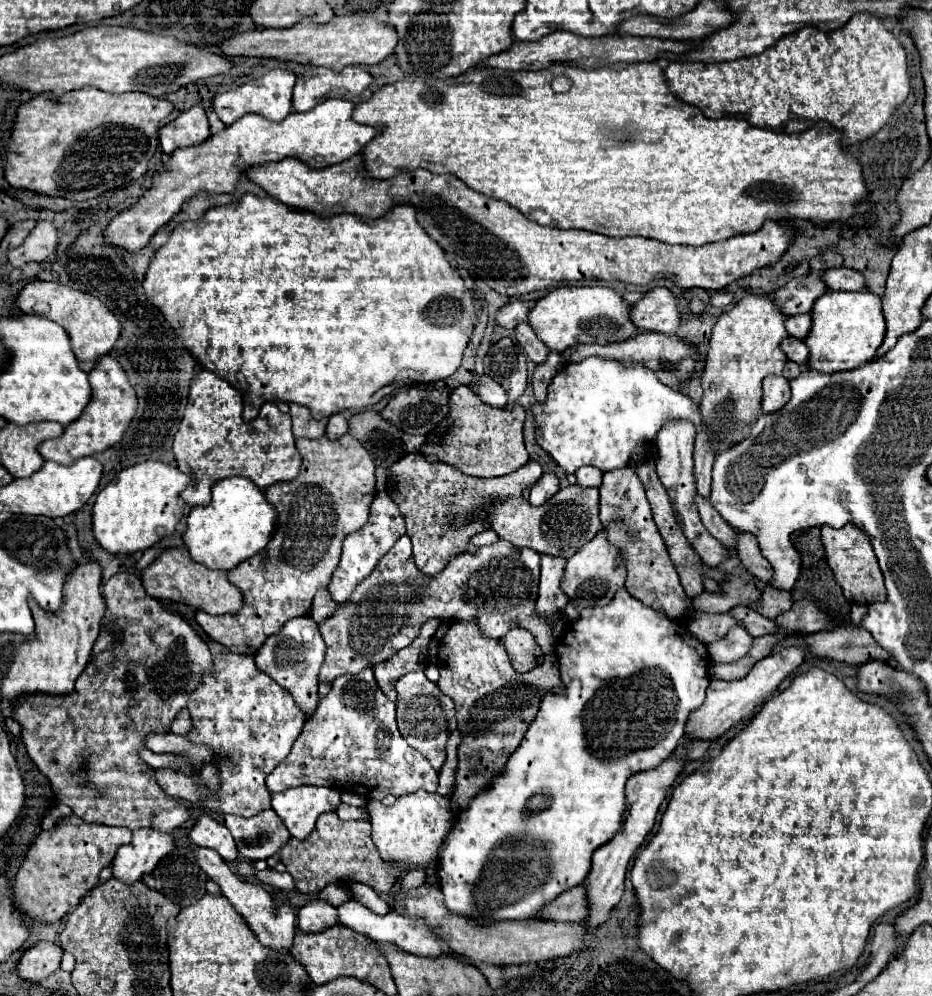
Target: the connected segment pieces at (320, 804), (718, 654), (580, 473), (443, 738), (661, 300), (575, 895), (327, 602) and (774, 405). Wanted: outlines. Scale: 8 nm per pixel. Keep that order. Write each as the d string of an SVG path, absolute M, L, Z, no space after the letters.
M299 786L299 788L289 788L287 792L277 792L273 794L273 810L281 816L283 824L291 832L293 838L305 840L309 832L315 828L315 822L321 814L325 812L335 812L337 806L341 804L341 790L337 788L323 788L323 786Z
M739 624L729 630L723 640L709 644L709 656L713 663L730 663L737 661L747 650L751 650L753 636Z
M583 466L575 472L577 476L577 482L581 486L593 486L593 488L599 488L601 486L601 476L603 472L599 468L593 468L593 466Z
M405 674L395 684L397 690L397 724L399 732L407 740L407 744L415 750L419 750L433 768L441 768L447 758L447 736L457 728L455 718L455 704L449 696L445 696L437 684L429 682L425 674Z
M667 288L649 290L637 304L631 306L629 316L639 330L659 332L669 336L673 336L677 332L677 326L683 322L679 318L677 300Z
M575 886L563 894L559 894L551 904L543 906L537 918L555 920L555 922L583 922L587 916L587 898L585 888Z
M319 588L319 592L315 594L315 600L313 600L313 608L311 608L311 618L315 618L317 622L329 618L333 612L335 612L337 604L331 600L329 592L325 588Z
M767 376L763 380L763 412L771 414L787 404L791 396L789 382L781 376Z

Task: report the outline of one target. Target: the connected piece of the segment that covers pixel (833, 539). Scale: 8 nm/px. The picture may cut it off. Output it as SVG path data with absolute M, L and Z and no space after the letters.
M847 524L839 530L835 530L831 526L823 526L821 534L823 534L825 554L827 554L827 564L833 570L837 584L843 588L845 598L853 604L871 604L871 602L887 600L883 574L879 570L879 564L877 564L869 538L853 524Z

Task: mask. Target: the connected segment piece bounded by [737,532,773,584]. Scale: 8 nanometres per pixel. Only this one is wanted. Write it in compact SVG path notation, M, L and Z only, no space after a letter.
M739 532L737 534L737 554L743 562L743 566L755 576L759 578L761 582L769 584L771 578L773 578L773 568L771 564L763 558L759 546L757 546L757 540L753 534L747 534L747 532Z

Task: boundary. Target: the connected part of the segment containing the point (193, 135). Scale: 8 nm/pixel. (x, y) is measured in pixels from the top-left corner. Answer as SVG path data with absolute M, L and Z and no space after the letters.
M193 106L181 112L173 122L165 124L159 132L161 148L165 154L171 154L183 146L197 146L211 136L209 120L201 106Z

